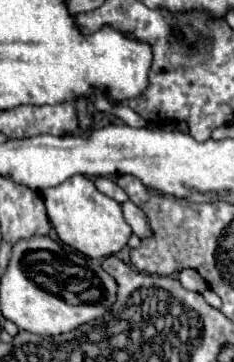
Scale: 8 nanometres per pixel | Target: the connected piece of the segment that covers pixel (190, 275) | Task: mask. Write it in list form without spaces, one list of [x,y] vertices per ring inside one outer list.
[[[183,269],[183,271],[179,273],[179,281],[181,281],[181,285],[183,285],[185,289],[189,289],[189,291],[199,291],[199,293],[203,293],[203,291],[207,289],[207,281],[205,281],[195,269]]]

